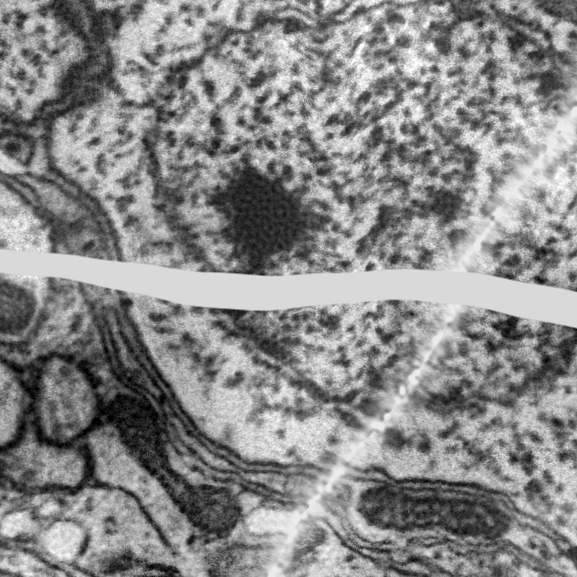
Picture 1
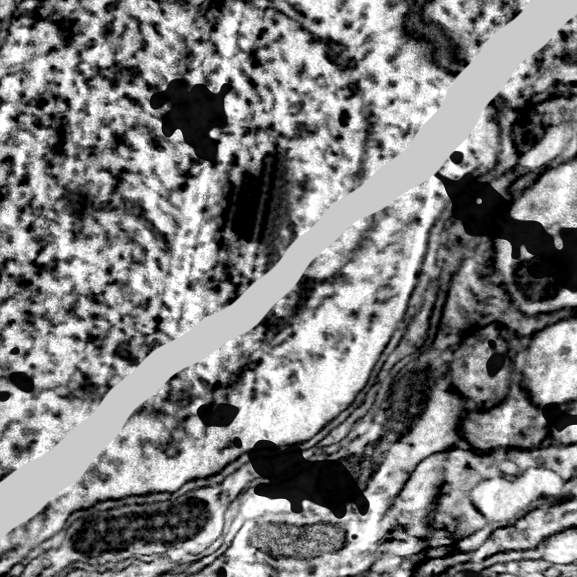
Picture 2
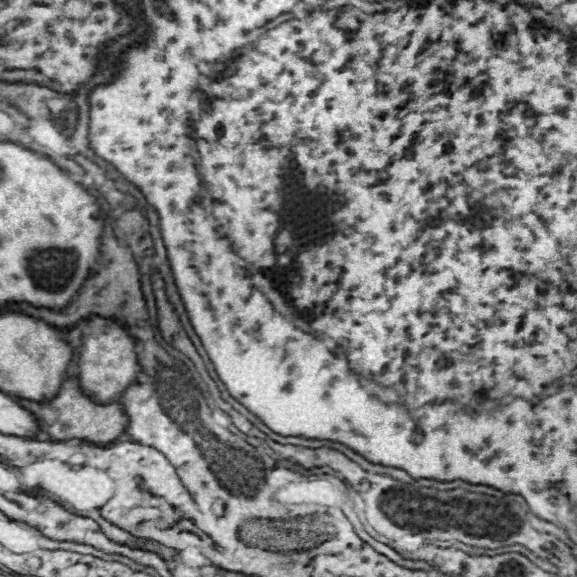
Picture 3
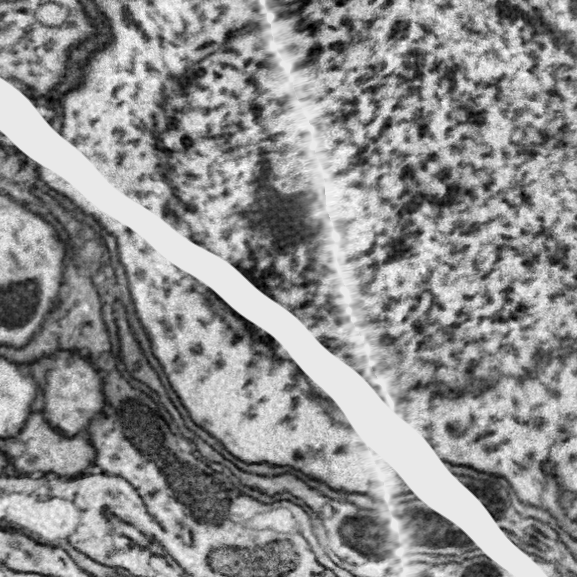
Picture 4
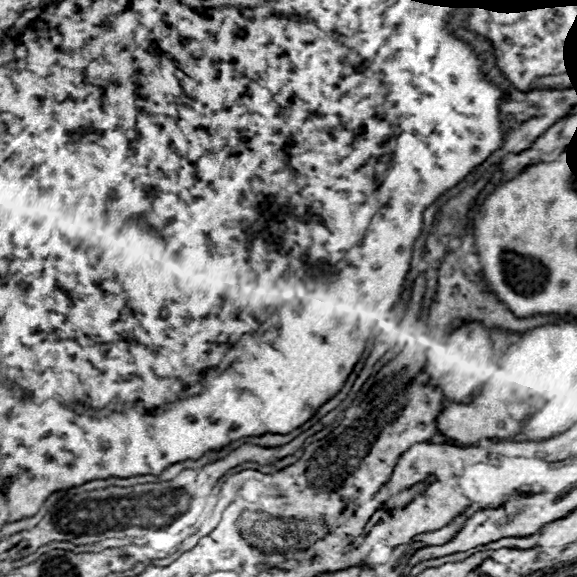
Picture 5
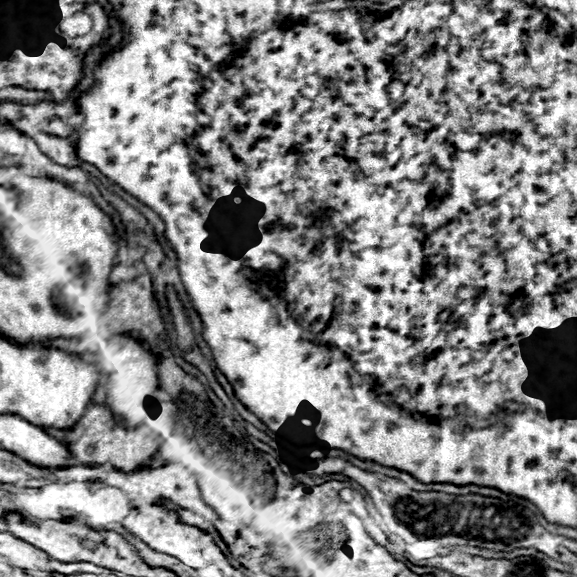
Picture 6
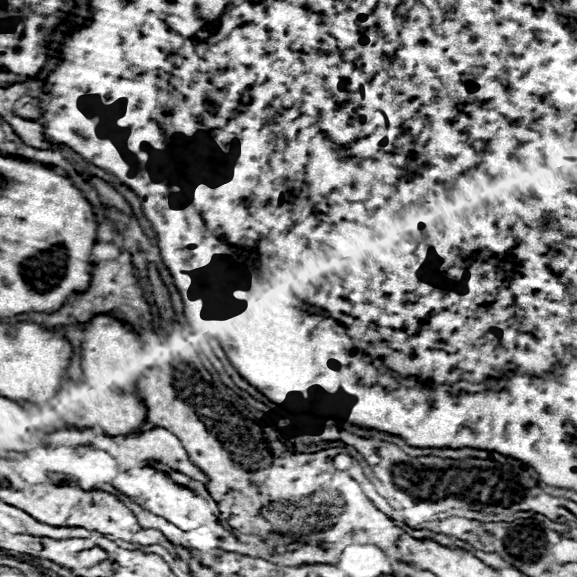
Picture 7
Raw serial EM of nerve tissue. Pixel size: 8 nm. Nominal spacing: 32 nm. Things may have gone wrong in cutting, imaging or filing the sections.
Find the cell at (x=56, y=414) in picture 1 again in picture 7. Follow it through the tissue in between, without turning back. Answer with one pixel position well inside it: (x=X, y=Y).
(x=113, y=357)

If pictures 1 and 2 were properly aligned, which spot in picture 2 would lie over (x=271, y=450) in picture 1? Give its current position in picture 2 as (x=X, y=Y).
(x=284, y=431)

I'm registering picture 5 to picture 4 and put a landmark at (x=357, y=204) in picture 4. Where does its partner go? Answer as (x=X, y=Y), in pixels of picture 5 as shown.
(x=198, y=218)

